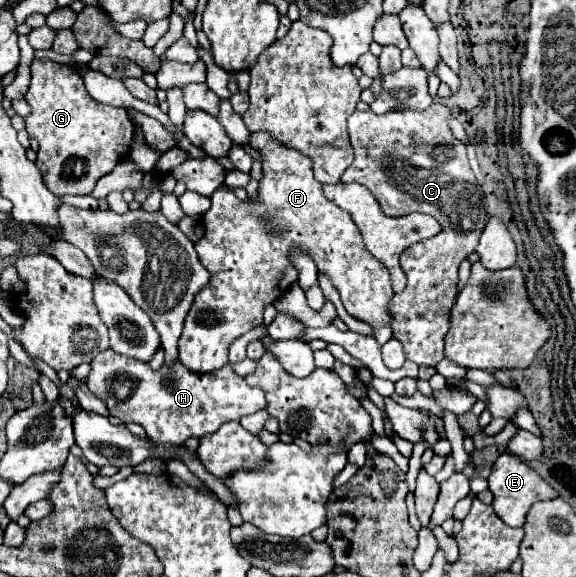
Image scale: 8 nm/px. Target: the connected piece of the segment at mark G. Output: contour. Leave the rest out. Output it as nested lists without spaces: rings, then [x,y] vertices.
[[[34,60],[32,66],[32,82],[26,92],[26,102],[32,108],[32,114],[26,118],[26,132],[38,140],[38,158],[36,166],[42,172],[44,184],[50,192],[56,196],[66,194],[90,194],[96,186],[96,182],[112,172],[112,168],[128,154],[128,148],[132,144],[134,136],[134,124],[126,112],[126,108],[114,108],[96,102],[82,82],[80,72],[74,68],[68,68],[66,64],[58,64],[52,60]]]

